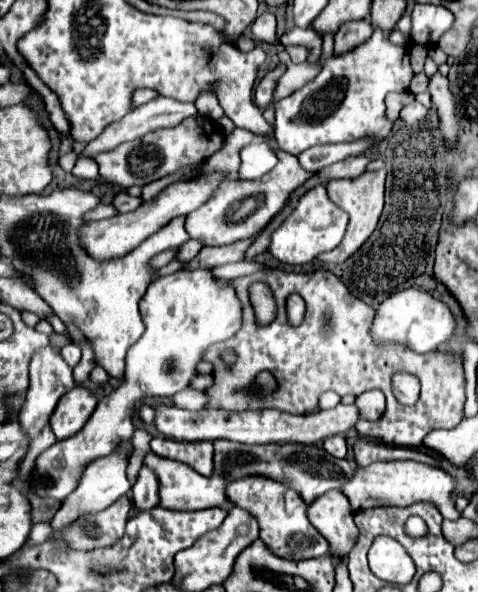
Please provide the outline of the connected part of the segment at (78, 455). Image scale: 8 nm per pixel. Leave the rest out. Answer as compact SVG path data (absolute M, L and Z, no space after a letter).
M200 268L200 270L180 270L170 276L160 276L152 282L152 286L148 286L144 298L140 300L140 314L146 324L146 332L140 338L140 342L136 342L136 346L132 346L132 350L128 352L124 384L98 402L92 418L86 422L86 426L80 430L80 434L74 434L72 438L52 444L36 458L36 466L34 466L34 472L32 472L28 484L38 496L54 498L54 500L62 502L70 492L76 490L88 464L112 454L120 442L126 442L132 438L132 434L134 434L132 410L134 410L136 402L140 402L142 398L158 398L158 396L172 398L176 392L186 390L188 384L192 382L192 378L196 378L200 374L198 364L202 362L202 356L208 350L208 346L234 338L240 332L242 302L238 300L234 288L228 282L230 280L226 280L226 278L214 276L212 270Z

